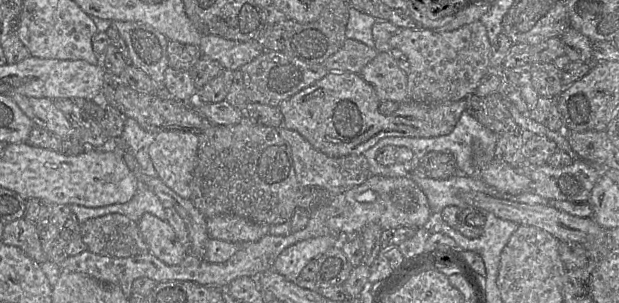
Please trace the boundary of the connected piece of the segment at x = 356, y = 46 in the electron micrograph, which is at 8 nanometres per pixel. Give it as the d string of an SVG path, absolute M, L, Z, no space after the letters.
M346 39L342 47L322 64L329 72L351 72L359 74L362 68L378 54L375 48L355 39Z

